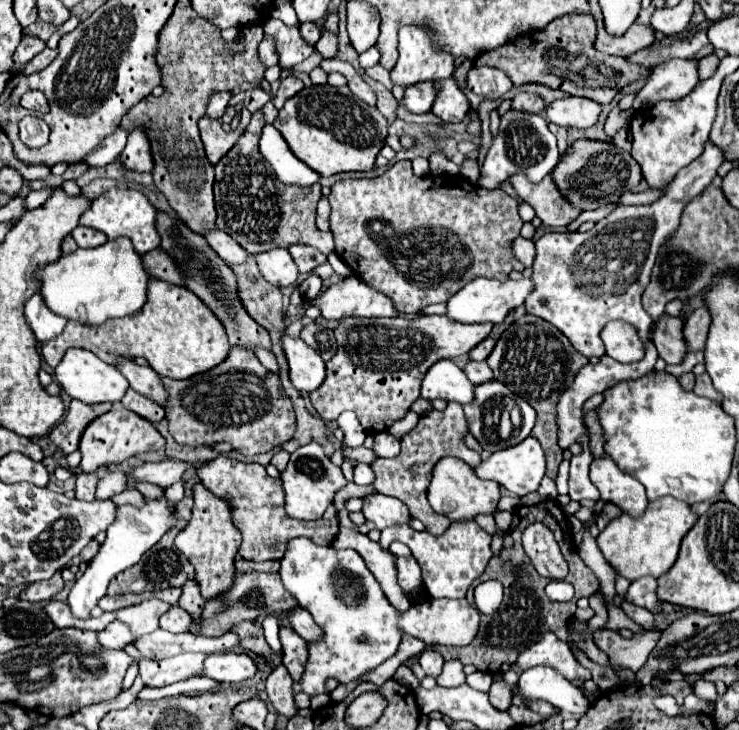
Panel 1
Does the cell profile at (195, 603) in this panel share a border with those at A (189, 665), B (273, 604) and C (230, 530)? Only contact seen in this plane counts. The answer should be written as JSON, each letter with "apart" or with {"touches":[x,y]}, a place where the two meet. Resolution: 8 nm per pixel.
{"A":"apart","B":{"touches":[200,612]},"C":{"touches":[199,588]}}

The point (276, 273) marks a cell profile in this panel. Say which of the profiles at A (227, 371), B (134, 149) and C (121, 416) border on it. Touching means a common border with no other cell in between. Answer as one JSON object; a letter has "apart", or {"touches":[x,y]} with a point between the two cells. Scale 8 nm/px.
{"A":"apart","B":"apart","C":"apart"}

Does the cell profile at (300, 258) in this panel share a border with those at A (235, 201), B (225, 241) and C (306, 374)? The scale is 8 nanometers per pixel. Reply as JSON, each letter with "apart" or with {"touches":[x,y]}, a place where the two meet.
{"A":{"touches":[310,246]},"B":"apart","C":"apart"}

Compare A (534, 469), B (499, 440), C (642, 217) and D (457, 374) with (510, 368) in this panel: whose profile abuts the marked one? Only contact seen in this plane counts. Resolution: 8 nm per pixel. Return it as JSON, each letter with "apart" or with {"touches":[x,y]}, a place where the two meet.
{"A":{"touches":[542,449]},"B":{"touches":[522,399]},"C":{"touches":[561,332]},"D":"apart"}

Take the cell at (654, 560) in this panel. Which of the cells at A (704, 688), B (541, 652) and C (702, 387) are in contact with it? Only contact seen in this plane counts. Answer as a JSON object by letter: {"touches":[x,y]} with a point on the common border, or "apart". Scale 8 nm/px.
{"A":"apart","B":"apart","C":"apart"}

